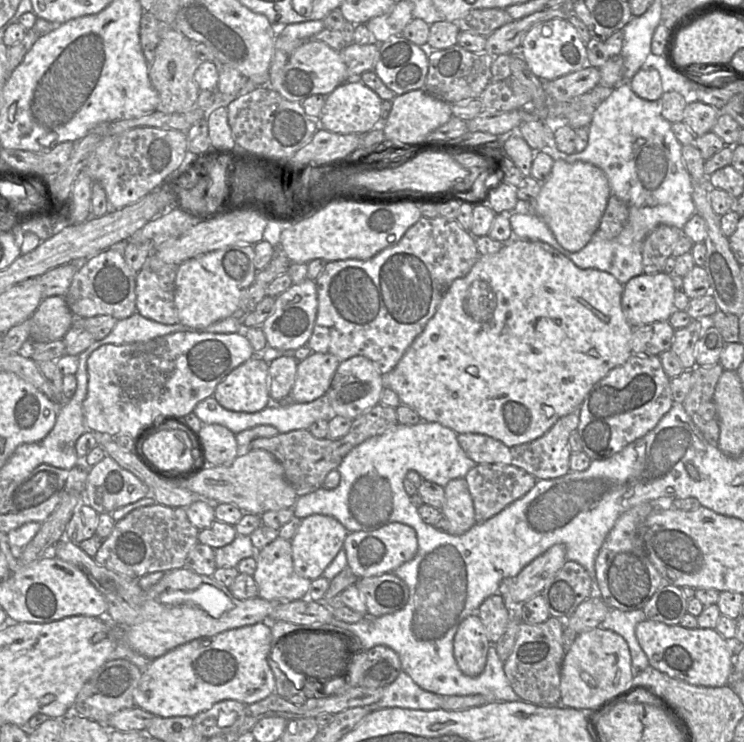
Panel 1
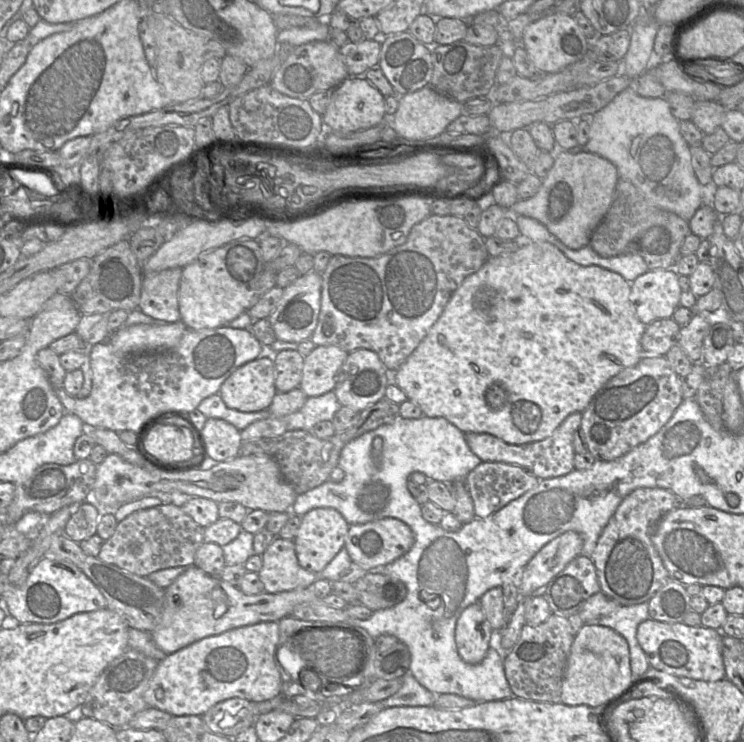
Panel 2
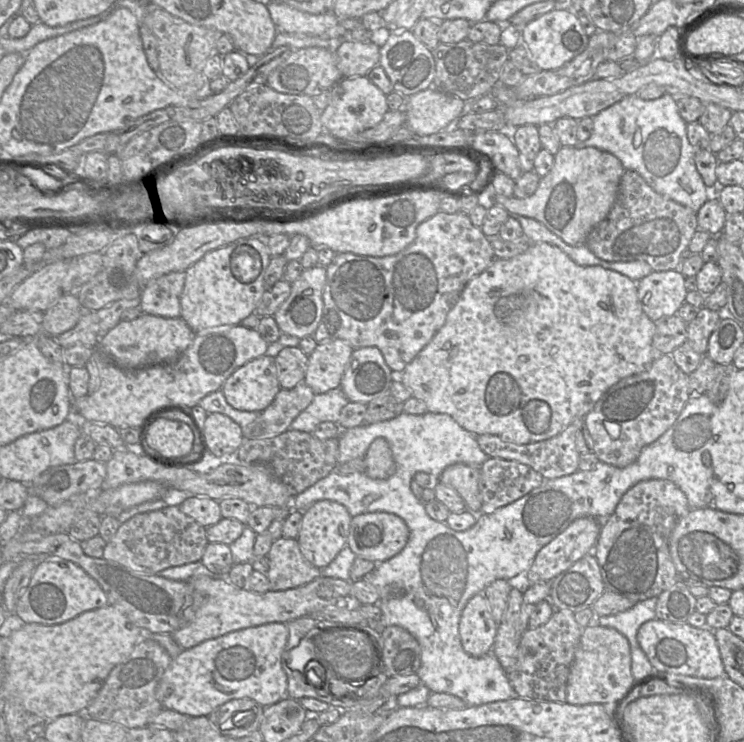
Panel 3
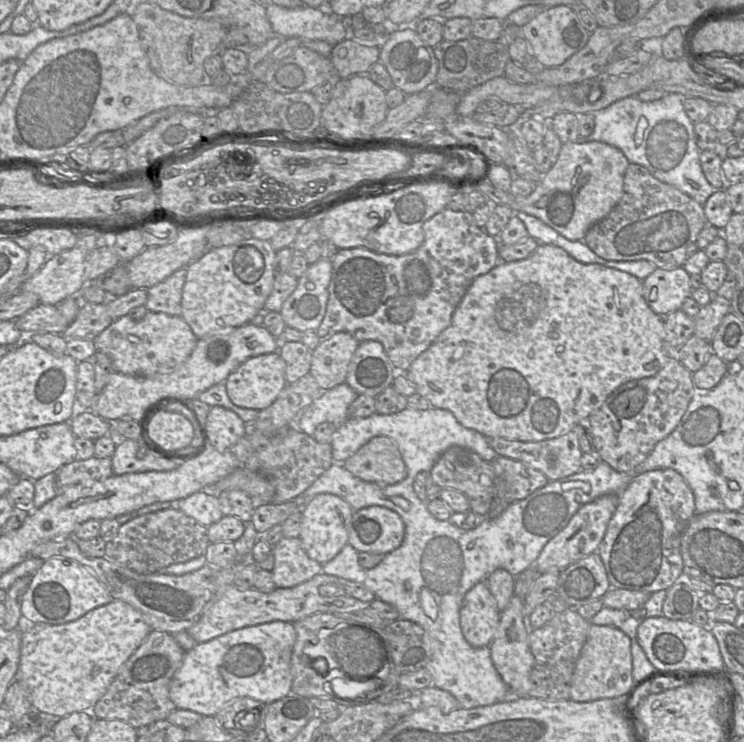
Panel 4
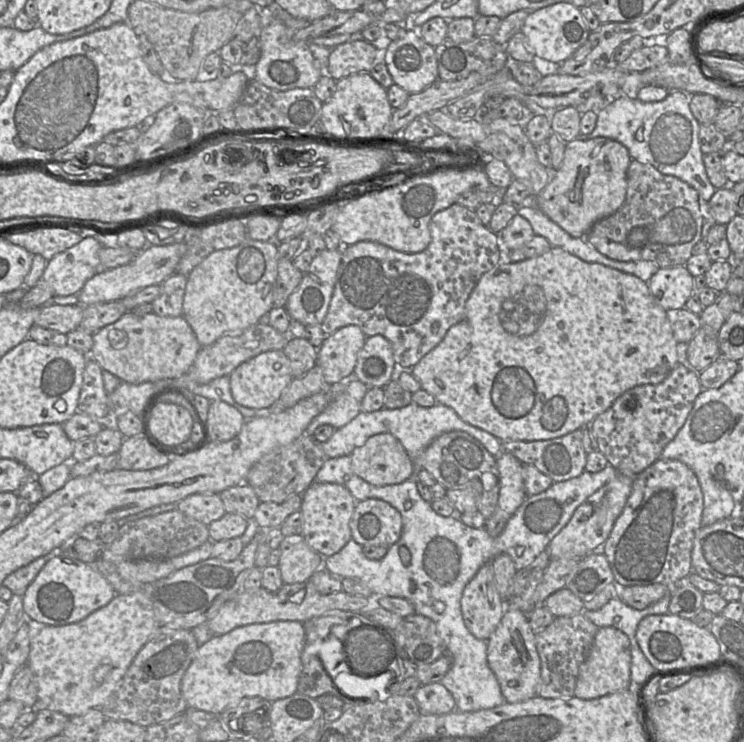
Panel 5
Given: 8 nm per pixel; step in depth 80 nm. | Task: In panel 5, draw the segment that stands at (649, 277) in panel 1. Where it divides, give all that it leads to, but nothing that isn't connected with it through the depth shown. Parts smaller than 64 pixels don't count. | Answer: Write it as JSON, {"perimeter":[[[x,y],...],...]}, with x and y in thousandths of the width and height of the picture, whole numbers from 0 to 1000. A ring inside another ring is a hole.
{"perimeter":[[[921,357],[887,361],[870,383],[880,407],[898,422],[921,415],[933,395],[933,373]]]}

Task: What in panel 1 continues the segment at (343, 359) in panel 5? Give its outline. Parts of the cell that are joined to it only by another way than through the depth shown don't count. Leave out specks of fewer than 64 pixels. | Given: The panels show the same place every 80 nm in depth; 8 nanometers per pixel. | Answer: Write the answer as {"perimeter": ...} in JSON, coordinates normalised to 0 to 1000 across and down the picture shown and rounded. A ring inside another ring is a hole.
{"perimeter":[[[426,474],[402,487],[388,539],[415,543],[437,532],[457,488],[450,478]]]}

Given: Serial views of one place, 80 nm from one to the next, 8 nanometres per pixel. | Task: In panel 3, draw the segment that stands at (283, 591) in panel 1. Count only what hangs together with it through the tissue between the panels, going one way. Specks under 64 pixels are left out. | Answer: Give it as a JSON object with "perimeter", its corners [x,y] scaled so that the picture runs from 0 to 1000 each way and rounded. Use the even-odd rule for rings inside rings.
{"perimeter":[[[379,722],[368,728],[359,749],[362,767],[358,775],[363,795],[399,792],[431,776],[431,767],[419,761],[405,745],[399,726]]]}

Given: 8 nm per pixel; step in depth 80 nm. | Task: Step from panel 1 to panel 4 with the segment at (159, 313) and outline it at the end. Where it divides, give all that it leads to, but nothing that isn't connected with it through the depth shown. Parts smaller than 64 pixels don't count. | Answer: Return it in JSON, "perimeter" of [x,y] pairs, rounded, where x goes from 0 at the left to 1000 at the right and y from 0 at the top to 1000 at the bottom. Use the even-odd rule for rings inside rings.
{"perimeter":[[[251,361],[235,365],[211,384],[198,389],[195,414],[200,420],[243,426],[245,391],[249,383]]]}

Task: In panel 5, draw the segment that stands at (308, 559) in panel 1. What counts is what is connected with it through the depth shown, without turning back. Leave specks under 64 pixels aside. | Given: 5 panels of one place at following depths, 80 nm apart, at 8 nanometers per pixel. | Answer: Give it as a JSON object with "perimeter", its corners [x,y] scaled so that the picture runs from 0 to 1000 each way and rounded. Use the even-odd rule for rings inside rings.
{"perimeter":[[[422,648],[406,666],[406,721],[413,733],[434,751],[456,744],[473,726],[470,701],[480,675],[461,654]]]}

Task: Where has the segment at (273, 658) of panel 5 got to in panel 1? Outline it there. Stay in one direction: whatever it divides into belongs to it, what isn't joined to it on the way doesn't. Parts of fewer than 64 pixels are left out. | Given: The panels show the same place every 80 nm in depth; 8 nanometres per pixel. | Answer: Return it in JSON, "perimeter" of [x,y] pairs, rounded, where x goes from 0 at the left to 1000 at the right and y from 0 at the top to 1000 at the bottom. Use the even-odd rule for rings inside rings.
{"perimeter":[[[348,838],[242,869],[203,889],[192,903],[188,920],[179,934],[181,953],[219,968],[262,966],[298,943],[317,943],[329,950],[351,945],[371,931],[370,912],[360,892],[364,864],[364,840]]]}

